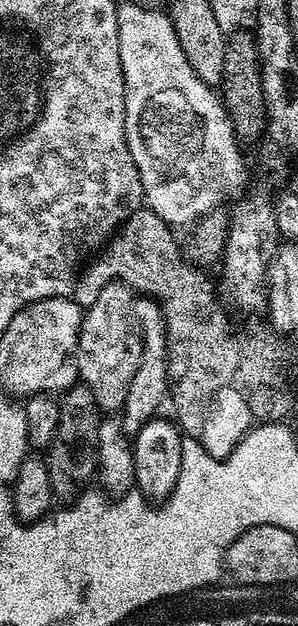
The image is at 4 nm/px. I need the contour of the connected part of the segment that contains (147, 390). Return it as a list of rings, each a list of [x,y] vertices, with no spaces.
[[[140,295],[133,304],[133,323],[143,340],[141,362],[133,382],[129,382],[129,394],[125,394],[125,406],[121,413],[121,423],[127,435],[134,437],[150,420],[160,415],[159,407],[169,400],[169,381],[167,378],[166,320],[157,301]]]

